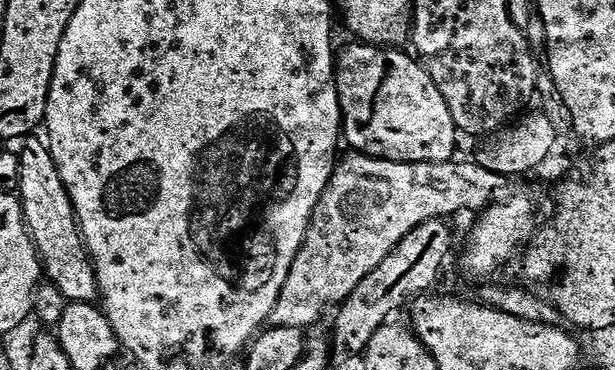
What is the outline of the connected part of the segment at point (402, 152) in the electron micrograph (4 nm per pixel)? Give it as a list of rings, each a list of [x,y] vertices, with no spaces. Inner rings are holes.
[[[360,40],[351,42],[337,51],[334,60],[336,93],[342,105],[343,139],[349,140],[356,150],[392,162],[429,162],[436,157],[444,160],[453,157],[458,129],[435,84],[428,82],[423,71],[392,70],[385,78],[388,70],[385,51],[379,45]],[[380,90],[388,97],[380,99],[373,106],[373,112],[367,110],[365,104],[372,103]]]

